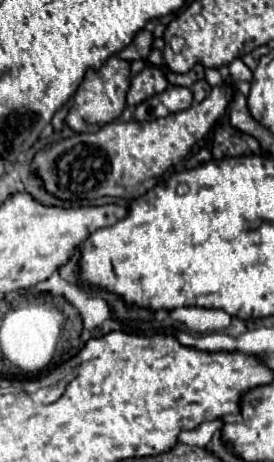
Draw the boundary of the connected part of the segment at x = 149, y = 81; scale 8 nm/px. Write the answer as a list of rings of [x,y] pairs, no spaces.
[[[147,65],[141,73],[137,73],[133,77],[131,87],[127,91],[127,103],[135,107],[135,105],[143,103],[147,97],[161,93],[163,89],[167,89],[165,73],[155,65]]]

